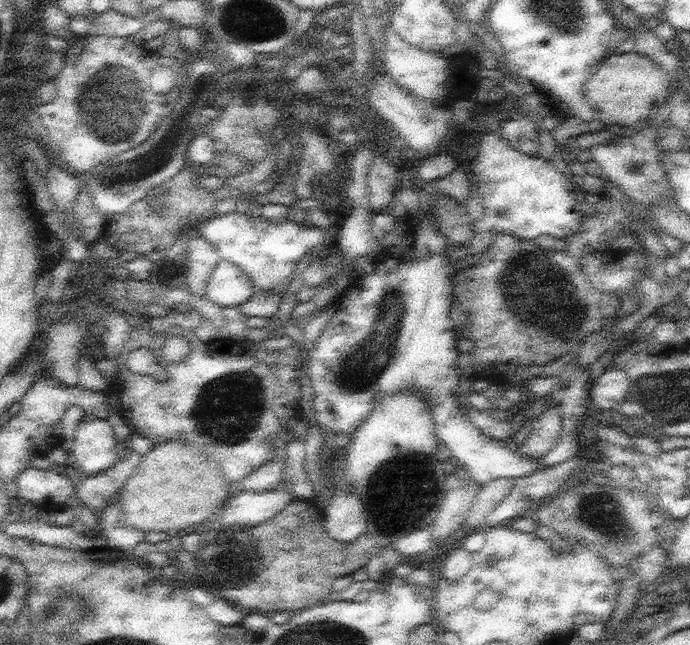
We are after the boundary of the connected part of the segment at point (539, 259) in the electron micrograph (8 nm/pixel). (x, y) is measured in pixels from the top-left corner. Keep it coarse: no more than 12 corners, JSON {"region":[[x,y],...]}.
{"region":[[498,233],[452,275],[466,385],[522,388],[606,321],[564,251]]}

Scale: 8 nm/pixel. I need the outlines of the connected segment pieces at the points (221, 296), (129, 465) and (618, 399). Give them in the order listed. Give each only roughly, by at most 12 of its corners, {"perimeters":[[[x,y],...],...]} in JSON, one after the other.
{"perimeters":[[[220,260],[206,285],[217,305],[240,307],[255,293],[251,278]],[[124,444],[119,461],[96,476],[82,476],[83,506],[103,513],[142,455]],[[605,371],[590,387],[590,404],[619,408],[629,392],[628,373]]]}

